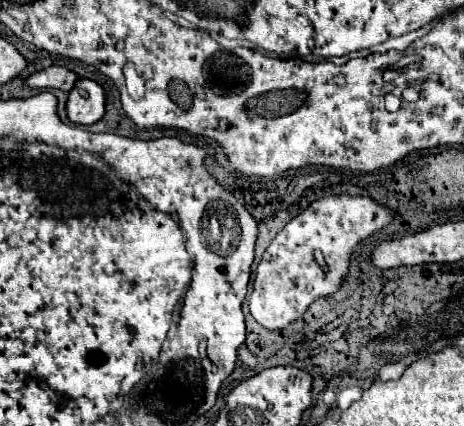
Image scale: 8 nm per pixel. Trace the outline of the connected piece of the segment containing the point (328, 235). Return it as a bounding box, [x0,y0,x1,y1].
[249,196,393,330]

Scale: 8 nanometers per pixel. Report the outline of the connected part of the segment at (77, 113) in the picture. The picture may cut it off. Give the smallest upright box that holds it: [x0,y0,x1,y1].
[67,80,105,124]

